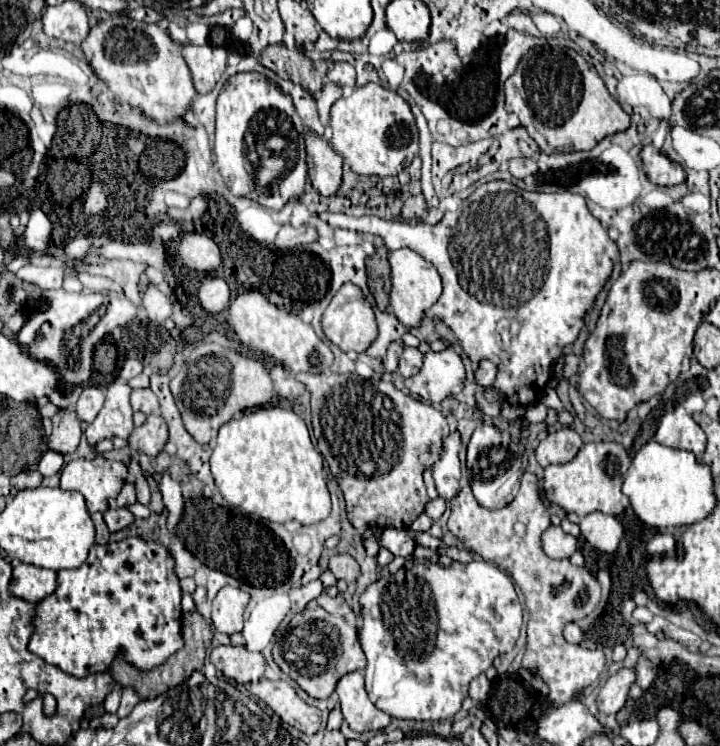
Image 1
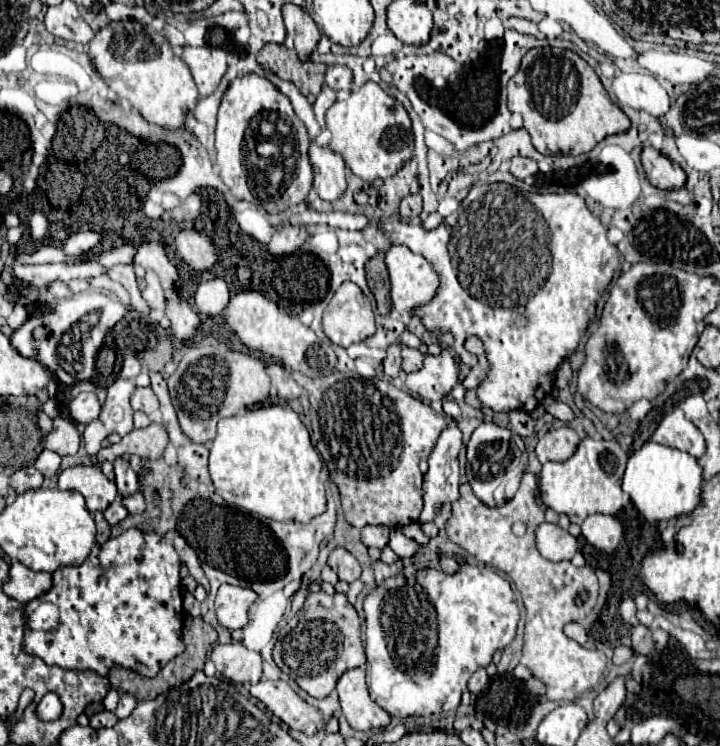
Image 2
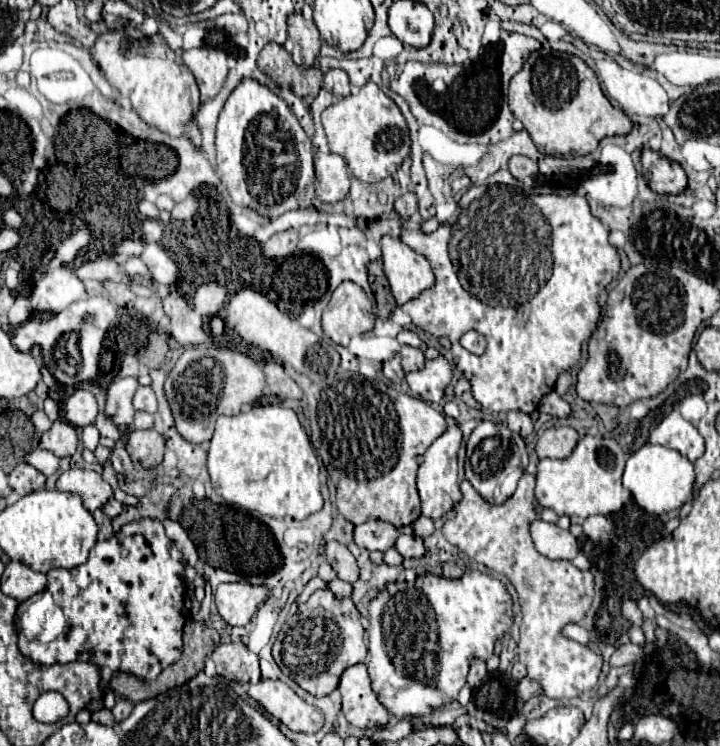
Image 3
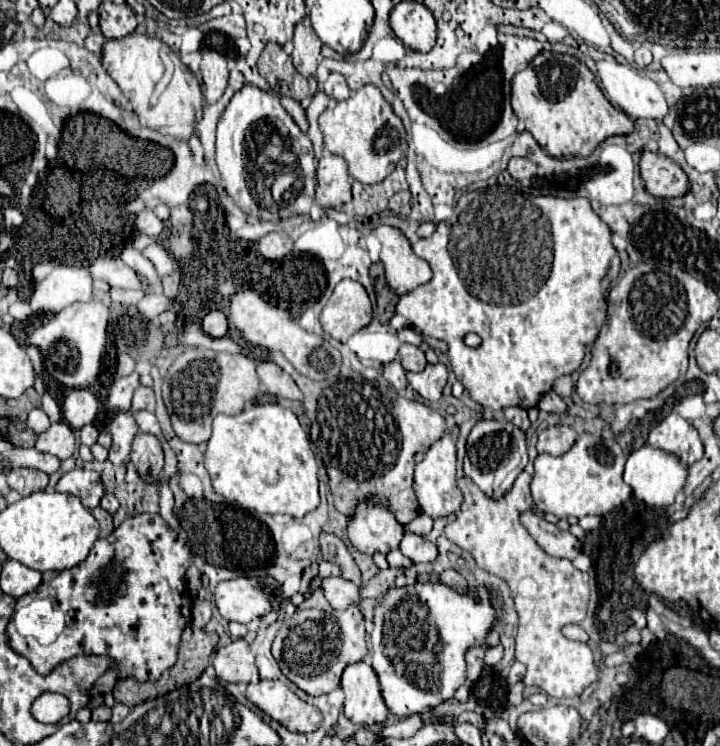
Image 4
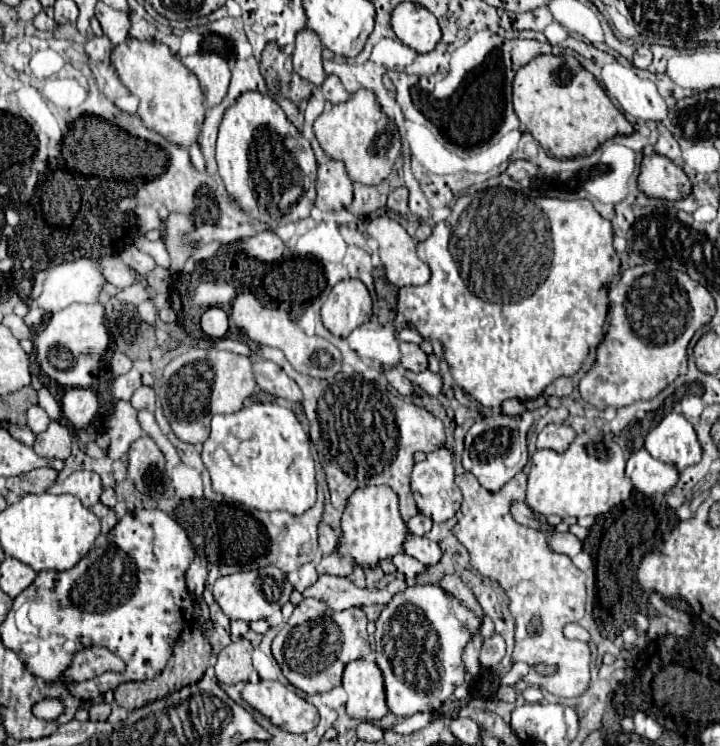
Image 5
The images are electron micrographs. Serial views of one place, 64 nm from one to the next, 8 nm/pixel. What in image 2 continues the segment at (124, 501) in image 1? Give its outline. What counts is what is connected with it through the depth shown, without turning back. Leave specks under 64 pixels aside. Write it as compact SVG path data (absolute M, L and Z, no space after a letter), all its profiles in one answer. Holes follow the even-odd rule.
M118 456L114 460L114 472L116 472L116 486L118 486L120 496L128 496L138 490L138 474L126 458Z

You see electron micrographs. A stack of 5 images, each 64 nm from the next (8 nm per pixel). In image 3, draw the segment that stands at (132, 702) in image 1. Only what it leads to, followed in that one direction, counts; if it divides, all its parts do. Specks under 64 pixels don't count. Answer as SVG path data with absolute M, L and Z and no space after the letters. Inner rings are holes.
M118 700L112 709L115 721L117 723L121 722L124 718L126 718L126 716L129 716L130 708L132 708L132 706L134 706L134 704L132 704L132 702L128 702L128 700Z

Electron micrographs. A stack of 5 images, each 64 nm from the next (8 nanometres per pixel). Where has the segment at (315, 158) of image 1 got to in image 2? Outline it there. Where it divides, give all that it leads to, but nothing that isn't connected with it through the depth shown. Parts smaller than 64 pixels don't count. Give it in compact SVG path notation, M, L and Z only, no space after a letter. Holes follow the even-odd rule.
M310 144L310 162L314 168L314 190L322 200L334 202L346 190L346 166L340 154L330 148Z

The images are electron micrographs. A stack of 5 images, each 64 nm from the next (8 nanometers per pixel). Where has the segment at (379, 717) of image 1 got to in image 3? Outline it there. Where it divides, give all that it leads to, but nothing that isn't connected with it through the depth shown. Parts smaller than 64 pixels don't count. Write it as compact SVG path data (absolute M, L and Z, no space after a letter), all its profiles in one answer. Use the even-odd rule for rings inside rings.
M364 662L344 670L338 690L342 692L342 712L352 726L382 728L388 724L390 712L378 702Z

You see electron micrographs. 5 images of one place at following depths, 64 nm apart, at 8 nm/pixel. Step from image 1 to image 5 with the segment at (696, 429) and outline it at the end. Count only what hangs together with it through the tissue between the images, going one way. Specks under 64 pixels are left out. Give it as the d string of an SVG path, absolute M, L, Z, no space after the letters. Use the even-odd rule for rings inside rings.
M670 412L646 436L644 448L658 460L674 464L678 470L700 462L702 448L692 424L678 412Z

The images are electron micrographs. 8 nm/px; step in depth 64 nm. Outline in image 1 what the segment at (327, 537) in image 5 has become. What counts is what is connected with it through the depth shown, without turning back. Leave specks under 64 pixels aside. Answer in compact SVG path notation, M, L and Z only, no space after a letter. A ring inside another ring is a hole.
M334 554L330 558L330 566L328 568L332 570L332 574L336 578L342 578L346 582L354 582L360 576L360 566L350 554Z

